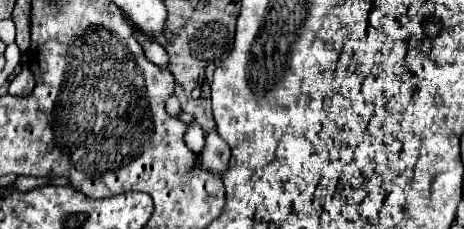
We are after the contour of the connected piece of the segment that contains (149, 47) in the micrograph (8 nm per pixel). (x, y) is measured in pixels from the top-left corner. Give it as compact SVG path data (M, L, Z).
M135 29L135 37L139 37L145 53L147 53L147 59L163 69L169 69L169 57L167 57L167 51L157 43L157 41L147 41L147 37L143 37L143 33L139 33Z

